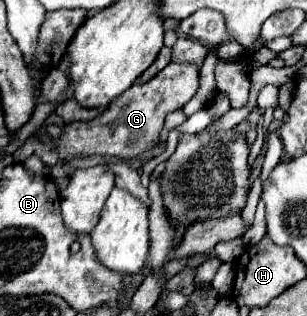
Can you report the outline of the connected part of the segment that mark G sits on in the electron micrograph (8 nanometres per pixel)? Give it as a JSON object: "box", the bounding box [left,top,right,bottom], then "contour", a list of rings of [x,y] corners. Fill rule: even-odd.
{"box":[55,63,199,159],"contour":[[[169,63],[163,71],[159,71],[151,81],[147,83],[135,83],[129,87],[119,99],[115,99],[105,111],[101,111],[95,119],[91,121],[73,121],[63,127],[61,137],[55,141],[59,147],[59,157],[69,159],[73,155],[113,155],[121,159],[141,159],[147,151],[159,145],[161,141],[161,131],[165,125],[165,117],[173,111],[179,111],[199,89],[199,67],[195,63]]]}

